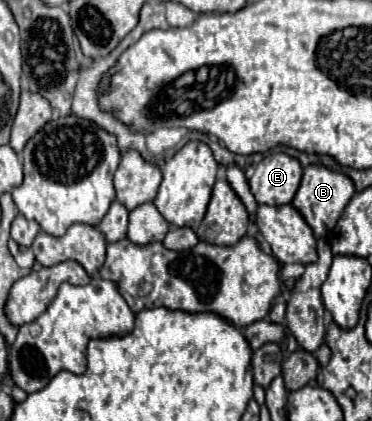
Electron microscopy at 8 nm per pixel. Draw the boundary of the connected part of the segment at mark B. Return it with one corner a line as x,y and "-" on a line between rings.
310,165
310,167
304,169
304,175
302,175
302,181
300,181
300,187
296,191
296,197
294,197
292,205
306,219
306,223
310,225
314,237
320,239
320,237
328,235
334,229
342,209
348,205
352,195
354,195
354,185
352,185
350,177
346,177
342,173
334,173
334,171
326,169
326,167

